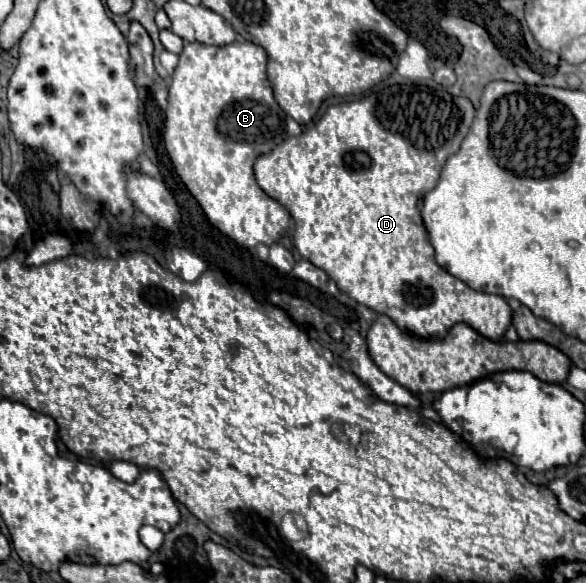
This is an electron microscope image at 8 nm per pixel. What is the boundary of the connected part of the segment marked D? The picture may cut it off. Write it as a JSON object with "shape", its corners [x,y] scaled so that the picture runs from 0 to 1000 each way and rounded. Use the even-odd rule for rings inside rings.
{"shape":[[[720,144],[662,148],[662,151],[648,154],[648,158],[638,158],[638,161],[625,165],[625,168],[618,168],[618,172],[604,172],[604,175],[587,175],[587,178],[577,178],[577,182],[563,182],[556,189],[556,196],[543,209],[536,209],[536,216],[529,216],[512,233],[488,237],[461,264],[440,268],[440,274],[433,281],[433,298],[437,298],[440,319],[461,340],[468,340],[471,346],[478,346],[495,364],[495,370],[502,374],[502,381],[505,381],[502,422],[515,436],[515,443],[522,443],[536,456],[549,460],[577,487],[577,497],[587,501],[587,504],[594,504],[601,515],[608,515],[608,518],[635,528],[645,539],[666,542],[683,566],[700,569],[706,576],[717,576],[717,580],[727,580],[727,583],[754,583],[765,573],[765,566],[775,556],[782,556],[782,552],[799,556],[802,563],[809,563],[812,569],[819,569],[823,576],[829,576],[833,583],[860,583],[863,566],[874,556],[874,532],[870,532],[867,518],[857,508],[812,501],[799,487],[792,487],[788,480],[775,477],[771,470],[765,470],[761,463],[754,463],[744,453],[741,429],[737,429],[737,422],[734,422],[734,415],[727,408],[727,391],[720,384],[717,357],[713,357],[713,346],[720,343],[720,336],[730,333],[744,319],[744,312],[751,305],[751,292],[761,281],[765,268],[775,268],[782,261],[792,233],[802,223],[805,202],[809,202],[809,182],[805,182],[805,175],[799,168],[778,168],[778,165],[768,165],[761,154],[744,154],[744,151],[730,151],[730,148],[720,148]]]}

